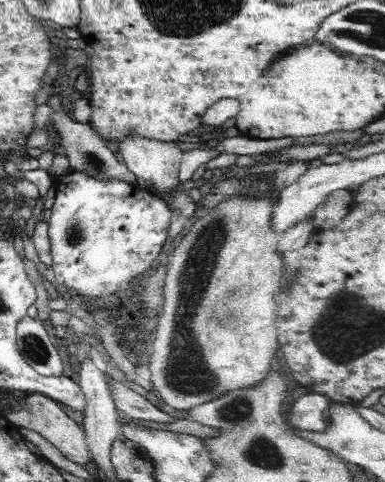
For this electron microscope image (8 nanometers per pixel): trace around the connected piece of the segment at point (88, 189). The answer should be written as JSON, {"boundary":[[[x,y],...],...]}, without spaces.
{"boundary":[[[74,168],[52,178],[54,203],[47,219],[47,241],[50,244],[52,272],[57,283],[73,289],[82,297],[111,295],[122,285],[127,285],[135,277],[146,274],[162,251],[168,237],[171,211],[168,203],[156,197],[146,188],[128,184],[118,179],[97,179],[88,172]]]}

